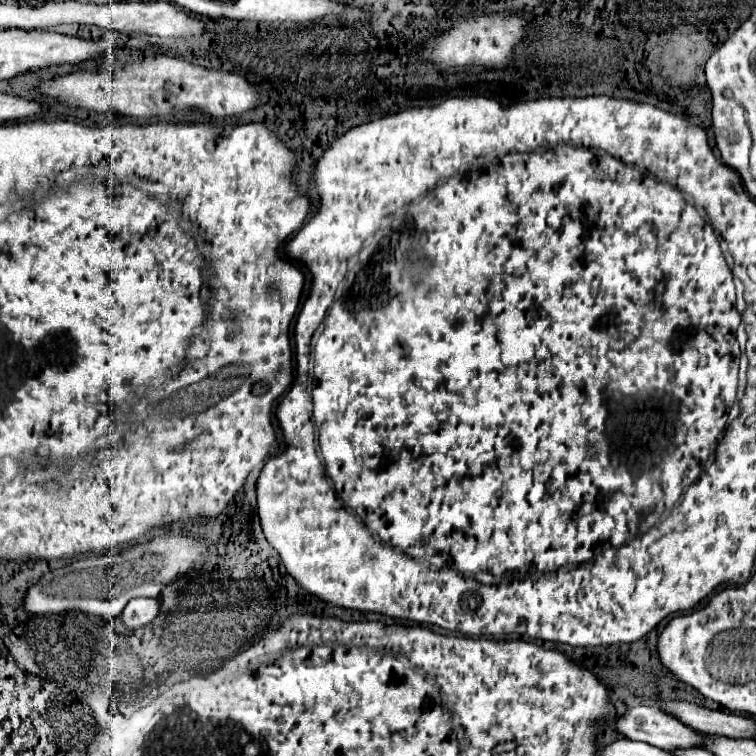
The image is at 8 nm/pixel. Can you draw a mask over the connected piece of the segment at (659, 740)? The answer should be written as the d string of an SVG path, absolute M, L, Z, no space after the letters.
M635 706L621 714L615 720L615 730L629 740L641 740L661 750L701 746L701 734L659 708L649 706Z

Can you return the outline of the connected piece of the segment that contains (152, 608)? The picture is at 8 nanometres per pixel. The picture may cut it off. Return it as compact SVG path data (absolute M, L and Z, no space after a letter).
M135 598L125 606L121 620L129 630L135 630L149 624L157 616L157 612L159 612L157 598Z

